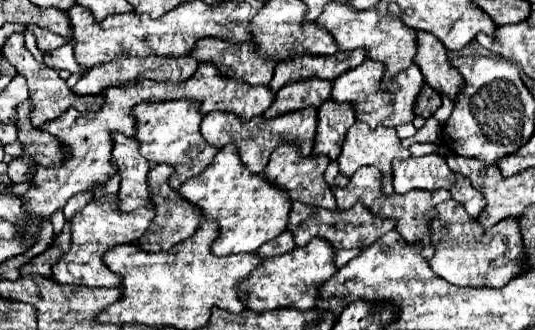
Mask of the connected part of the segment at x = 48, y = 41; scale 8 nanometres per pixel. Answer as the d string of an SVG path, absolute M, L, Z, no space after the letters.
M35 26L31 28L33 34L37 36L37 46L41 52L49 52L49 50L55 50L59 46L63 46L67 40L61 38L59 34L53 34L53 32L35 32Z

